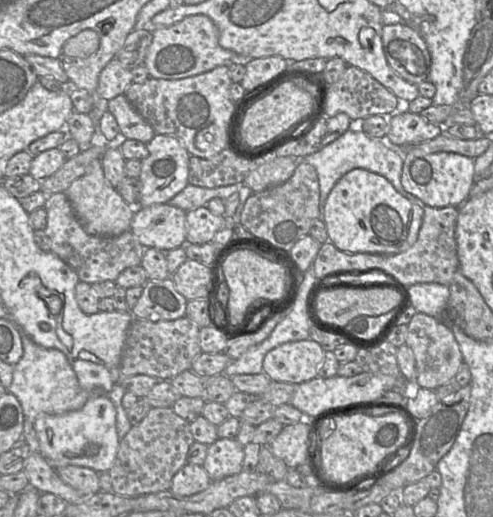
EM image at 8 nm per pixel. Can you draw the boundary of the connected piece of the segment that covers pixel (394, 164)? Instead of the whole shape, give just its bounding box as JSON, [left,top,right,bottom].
[294,129,426,215]

